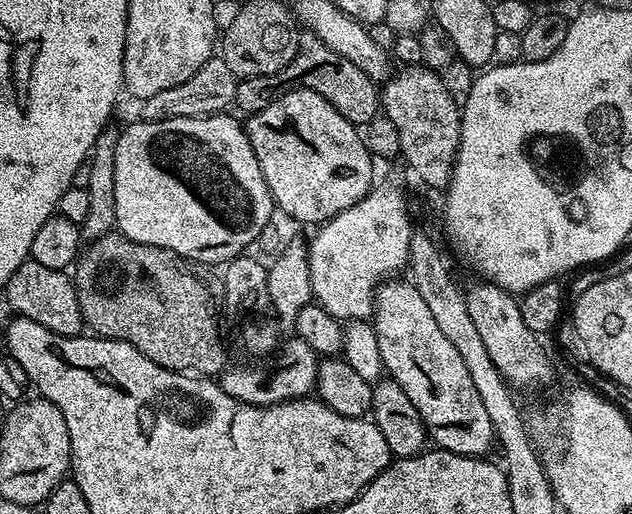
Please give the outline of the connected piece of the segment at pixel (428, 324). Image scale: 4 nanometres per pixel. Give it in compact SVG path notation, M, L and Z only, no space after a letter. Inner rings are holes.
M388 278L376 288L373 323L377 334L377 346L381 346L386 375L396 380L401 390L405 390L405 394L409 394L409 402L413 402L417 414L423 419L430 439L436 440L439 443L436 445L445 452L486 457L490 453L487 451L490 450L491 444L493 448L496 443L495 431L493 422L489 422L489 413L485 411L485 405L481 403L481 398L473 386L473 374L469 374L461 354L457 354L457 346L453 346L453 342L449 342L445 334L441 334L425 298L421 298L410 279Z

